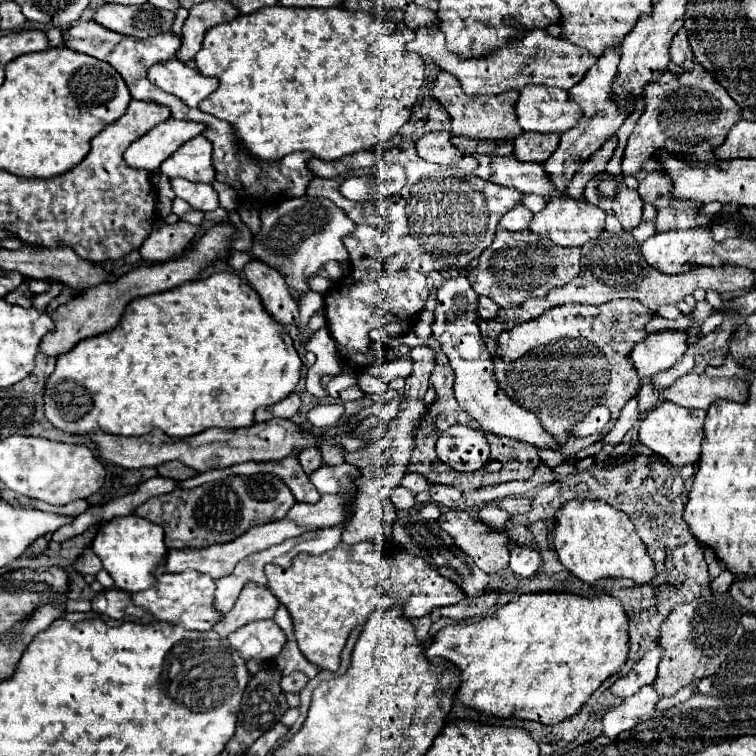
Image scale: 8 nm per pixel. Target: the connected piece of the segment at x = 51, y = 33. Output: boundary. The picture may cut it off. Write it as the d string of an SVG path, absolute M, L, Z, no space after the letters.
M50 27L50 29L44 29L44 33L46 33L52 47L60 47L60 45L64 45L64 33L68 29L70 27Z

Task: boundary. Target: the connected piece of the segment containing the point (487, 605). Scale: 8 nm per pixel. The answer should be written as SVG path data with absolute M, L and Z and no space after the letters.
M486 591L478 597L464 597L460 603L438 609L436 617L448 617L448 619L466 619L466 617L482 617L486 611L490 611L498 601L496 591Z

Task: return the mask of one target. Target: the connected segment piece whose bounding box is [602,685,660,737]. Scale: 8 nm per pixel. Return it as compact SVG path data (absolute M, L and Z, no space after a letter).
M652 685L642 687L636 695L632 695L630 699L622 701L618 707L610 709L604 715L604 735L606 737L616 737L622 731L628 731L632 727L636 727L638 723L652 719L656 703L658 703L658 693L654 691Z

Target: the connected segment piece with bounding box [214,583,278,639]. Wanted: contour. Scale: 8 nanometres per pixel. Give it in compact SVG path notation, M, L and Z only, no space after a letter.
M254 583L246 585L246 589L240 593L240 599L236 601L234 609L226 613L224 621L214 627L214 631L226 639L234 629L260 619L272 619L274 611L278 607L278 599L272 595L268 587L258 587Z

